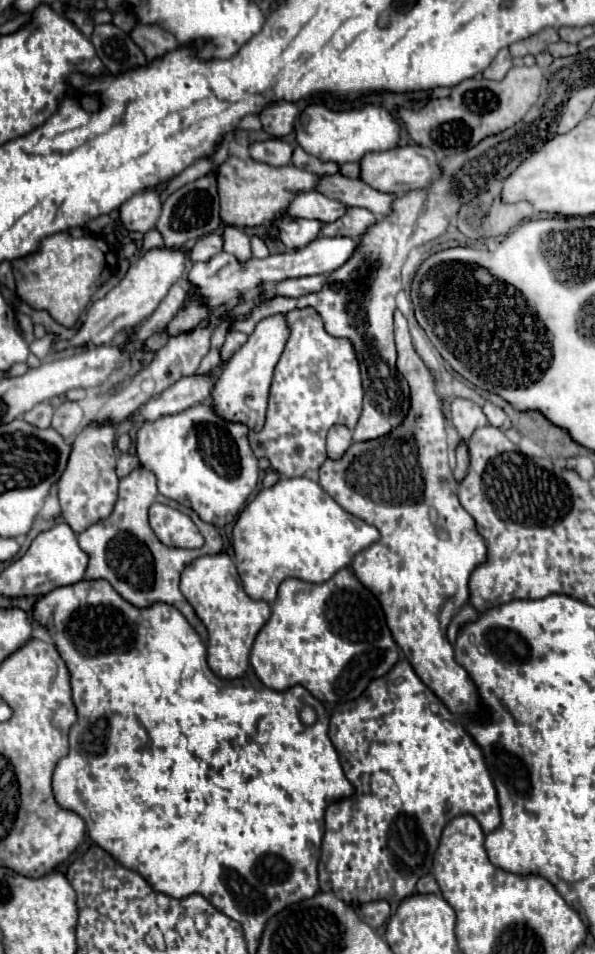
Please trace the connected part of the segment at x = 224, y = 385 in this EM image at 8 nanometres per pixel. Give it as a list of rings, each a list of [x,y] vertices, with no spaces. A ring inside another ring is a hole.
[[[282,314],[264,318],[256,330],[248,336],[248,342],[232,356],[232,360],[224,366],[222,374],[214,382],[212,390],[212,410],[224,418],[226,422],[242,422],[250,430],[260,430],[266,418],[268,406],[268,390],[274,374],[274,366],[286,346],[288,326]]]

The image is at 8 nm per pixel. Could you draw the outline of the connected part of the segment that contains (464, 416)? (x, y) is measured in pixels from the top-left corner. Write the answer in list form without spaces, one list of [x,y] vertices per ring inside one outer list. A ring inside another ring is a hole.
[[[454,398],[452,400],[452,424],[458,430],[458,434],[468,440],[476,428],[482,428],[488,424],[484,412],[480,406],[466,398]]]

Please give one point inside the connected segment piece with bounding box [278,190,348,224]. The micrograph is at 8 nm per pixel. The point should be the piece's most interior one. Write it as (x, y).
(312, 204)

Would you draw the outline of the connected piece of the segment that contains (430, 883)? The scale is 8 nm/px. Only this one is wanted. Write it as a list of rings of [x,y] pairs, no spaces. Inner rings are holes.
[[[426,874],[426,876],[422,876],[420,880],[418,880],[418,884],[416,884],[416,890],[418,892],[422,892],[422,894],[438,894],[440,890],[438,890],[438,884],[436,884],[436,880],[434,880],[434,876],[432,874]]]

